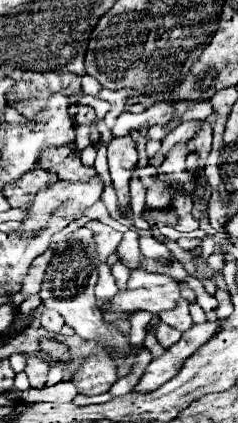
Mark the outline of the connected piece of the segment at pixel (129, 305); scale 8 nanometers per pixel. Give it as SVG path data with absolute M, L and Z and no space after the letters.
M135 269L131 271L127 287L119 289L119 293L105 301L105 305L99 305L99 309L113 313L133 313L143 309L159 315L161 311L173 309L179 297L179 283L175 279L149 273L145 269Z

